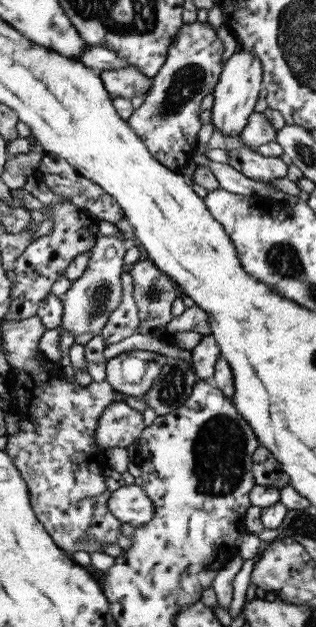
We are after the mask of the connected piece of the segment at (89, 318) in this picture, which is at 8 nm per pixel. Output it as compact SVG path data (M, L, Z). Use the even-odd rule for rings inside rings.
M99 236L90 251L87 269L77 281L62 296L64 303L63 323L60 329L70 331L74 336L83 333L99 334L100 329L108 320L109 314L121 301L120 276L126 273L122 257L129 243L124 242L124 237Z

